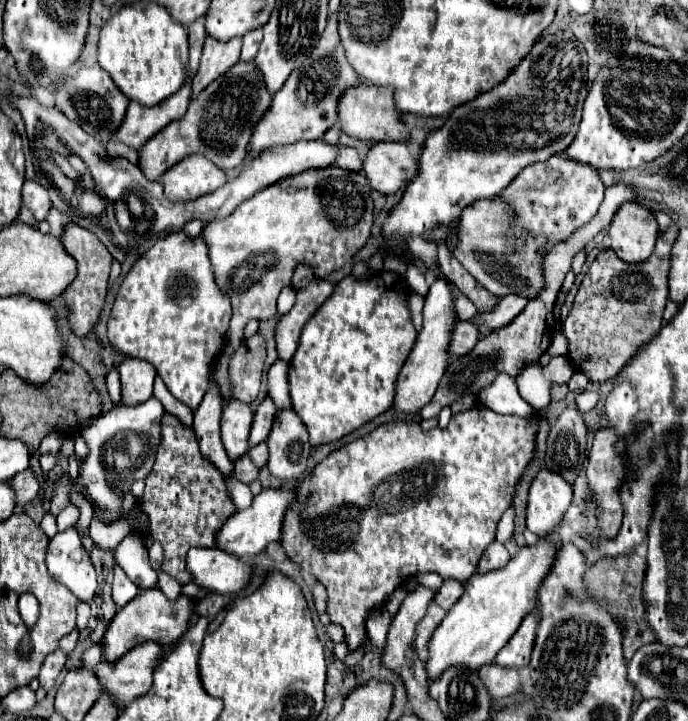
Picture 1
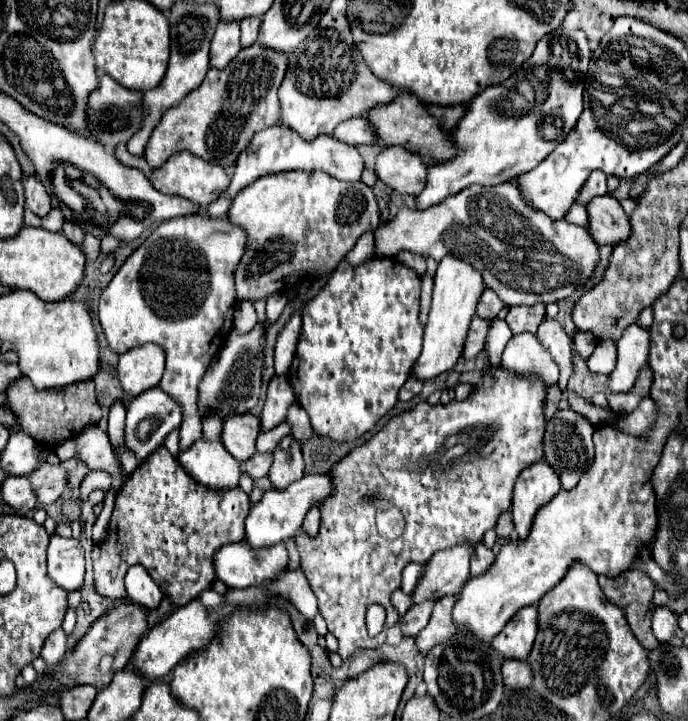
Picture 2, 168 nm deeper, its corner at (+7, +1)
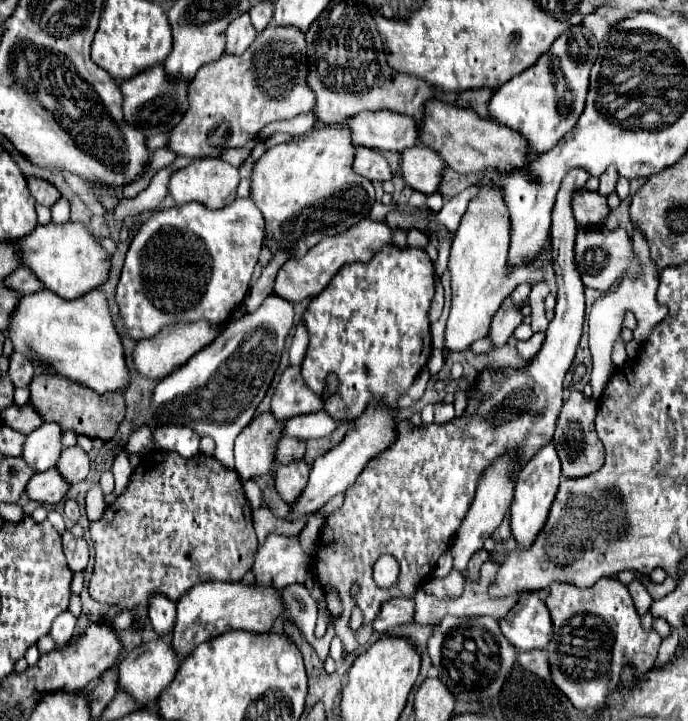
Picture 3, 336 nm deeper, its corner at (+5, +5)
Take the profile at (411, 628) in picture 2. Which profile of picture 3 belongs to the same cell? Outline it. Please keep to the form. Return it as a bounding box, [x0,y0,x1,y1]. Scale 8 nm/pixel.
[371,598,413,632]

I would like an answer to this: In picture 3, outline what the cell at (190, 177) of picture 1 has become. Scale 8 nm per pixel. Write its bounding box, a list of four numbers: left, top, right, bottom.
[169,158,239,210]

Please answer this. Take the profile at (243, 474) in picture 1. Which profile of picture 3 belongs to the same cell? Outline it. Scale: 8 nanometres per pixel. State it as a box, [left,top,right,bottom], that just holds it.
[275,436,305,464]

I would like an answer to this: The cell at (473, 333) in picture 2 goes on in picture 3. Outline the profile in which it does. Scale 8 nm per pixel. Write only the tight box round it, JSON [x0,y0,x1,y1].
[489,298,523,348]

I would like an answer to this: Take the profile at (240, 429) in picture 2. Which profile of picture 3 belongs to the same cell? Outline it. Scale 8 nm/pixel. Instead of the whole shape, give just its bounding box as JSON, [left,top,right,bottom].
[235,412,285,480]

